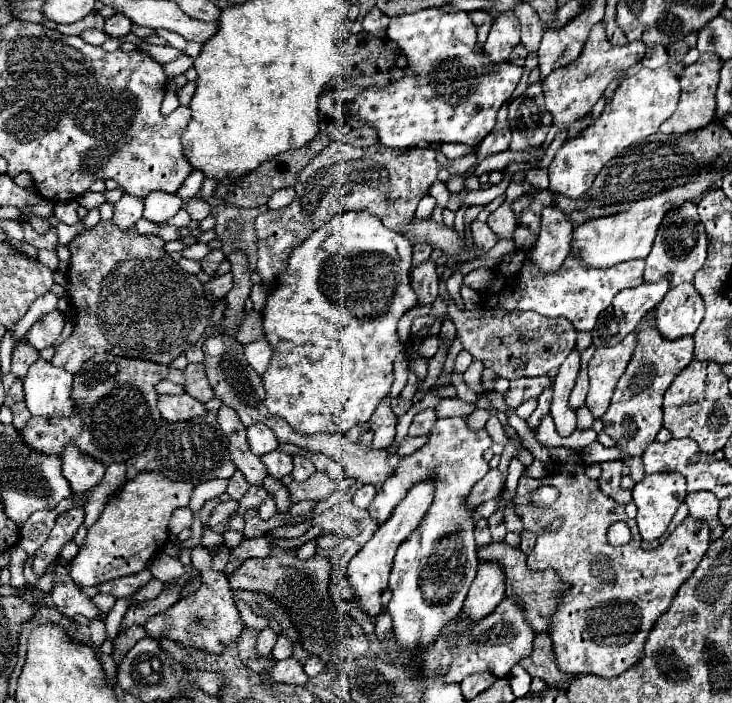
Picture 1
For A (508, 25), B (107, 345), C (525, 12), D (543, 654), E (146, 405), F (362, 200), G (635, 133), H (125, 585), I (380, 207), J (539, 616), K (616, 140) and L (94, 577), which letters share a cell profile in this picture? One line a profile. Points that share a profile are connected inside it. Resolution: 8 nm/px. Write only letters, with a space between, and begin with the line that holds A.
A
B
C
D
E
F I
G K
H
J
L

